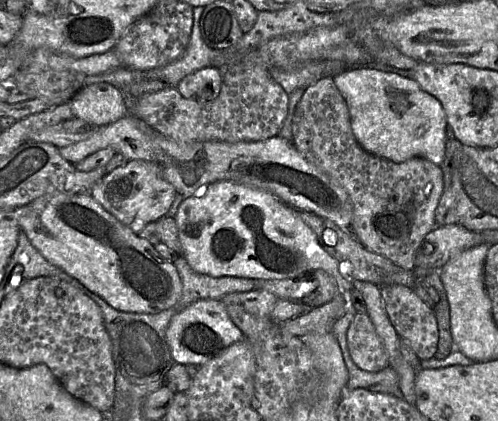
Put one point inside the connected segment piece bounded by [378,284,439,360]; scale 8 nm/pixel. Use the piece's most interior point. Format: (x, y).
(415, 322)

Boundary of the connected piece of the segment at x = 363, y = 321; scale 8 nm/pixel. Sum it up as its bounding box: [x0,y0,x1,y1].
[347,312,390,372]

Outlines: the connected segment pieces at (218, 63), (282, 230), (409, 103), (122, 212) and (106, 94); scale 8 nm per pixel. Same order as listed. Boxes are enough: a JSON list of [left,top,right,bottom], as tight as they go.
[[147,7,231,87],[175,181,356,292],[333,67,450,166],[91,160,176,234],[69,82,131,127]]

